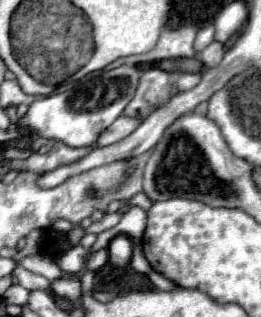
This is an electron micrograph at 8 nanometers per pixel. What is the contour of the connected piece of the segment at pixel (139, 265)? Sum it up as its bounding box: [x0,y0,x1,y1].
[131,239,151,275]

